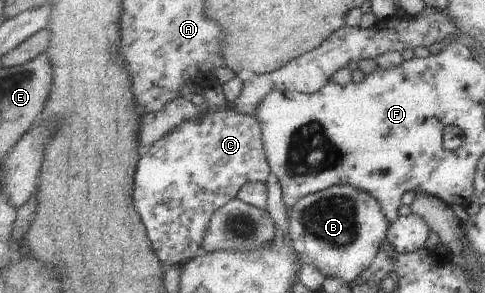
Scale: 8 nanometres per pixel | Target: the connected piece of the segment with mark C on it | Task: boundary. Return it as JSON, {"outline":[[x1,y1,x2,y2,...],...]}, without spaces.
{"outline":[[223,85,209,87,204,94,210,111,195,121,186,121,152,146,143,150,134,183,134,206,146,225,149,239,158,258,167,266,184,265,201,254,202,241,211,218,220,207,238,197,239,190,249,182,265,182,272,173,257,116,248,116,226,106]]}

